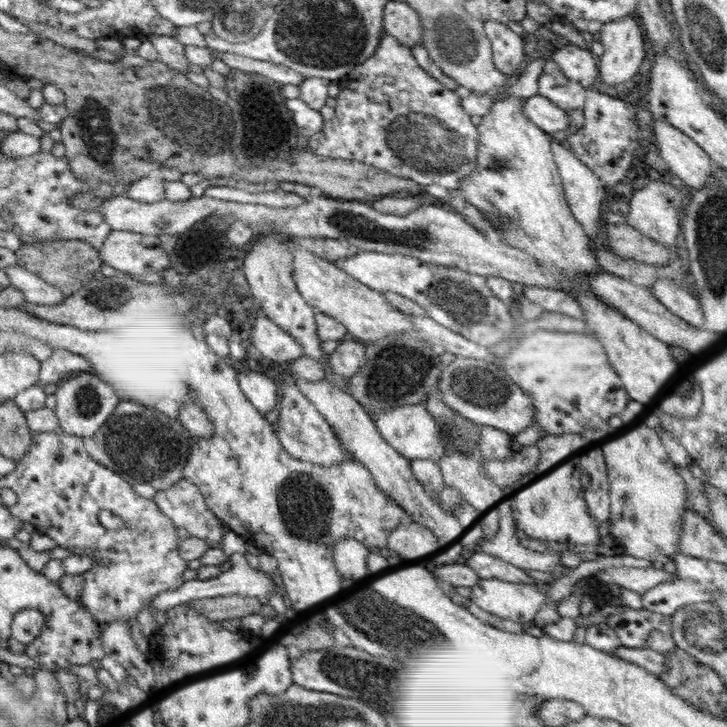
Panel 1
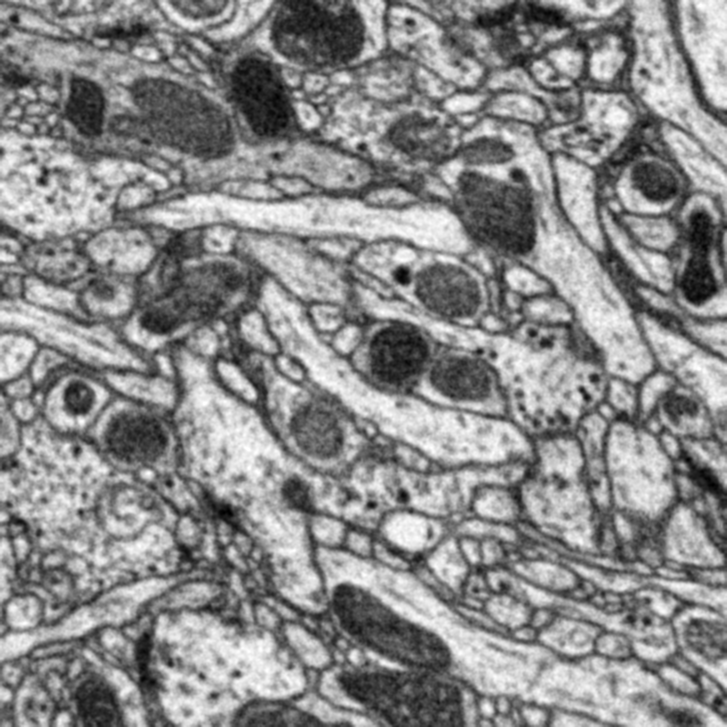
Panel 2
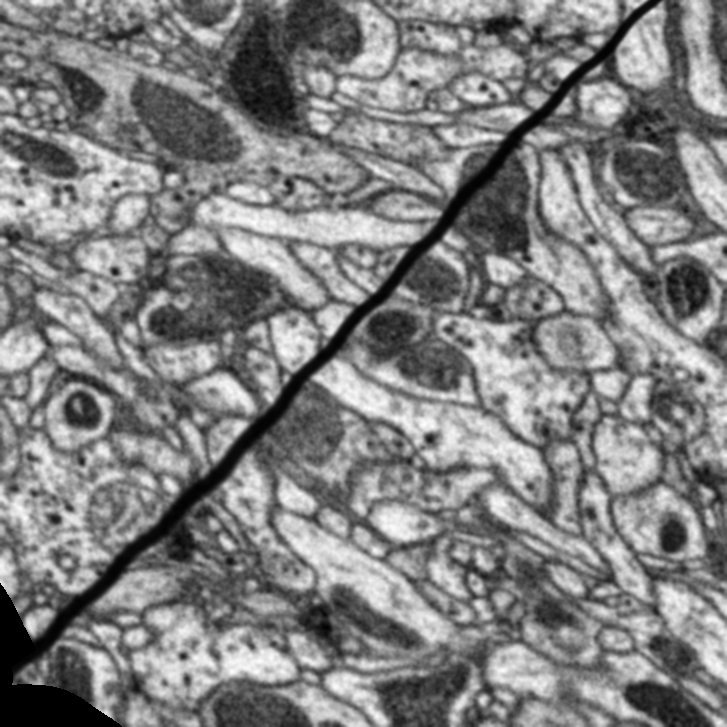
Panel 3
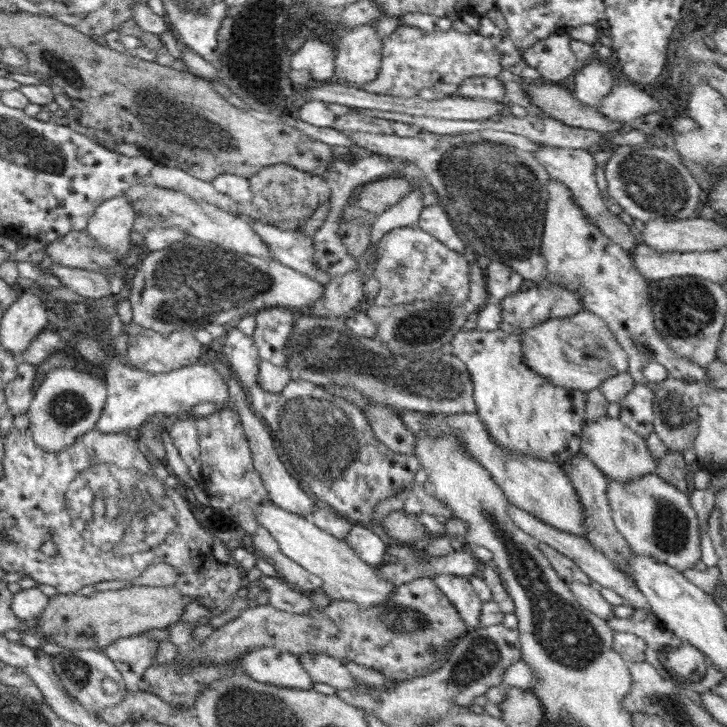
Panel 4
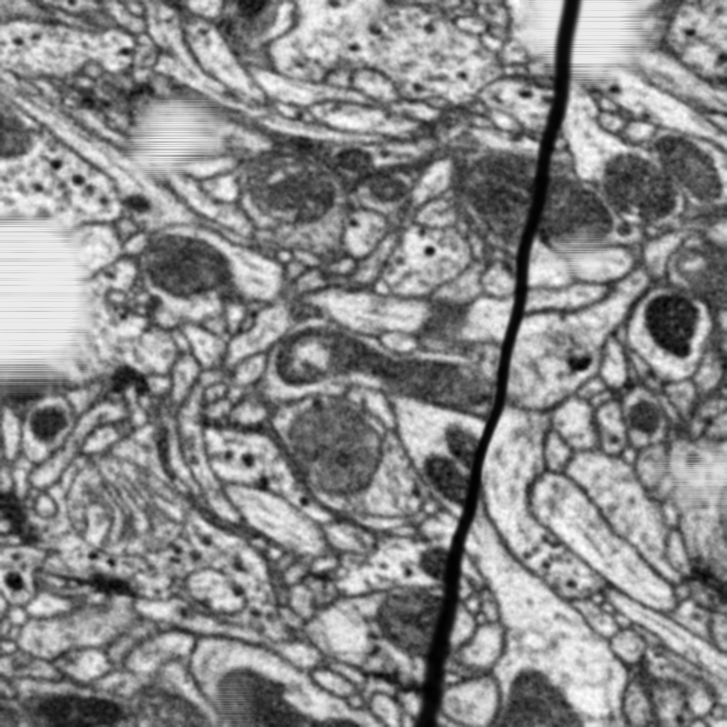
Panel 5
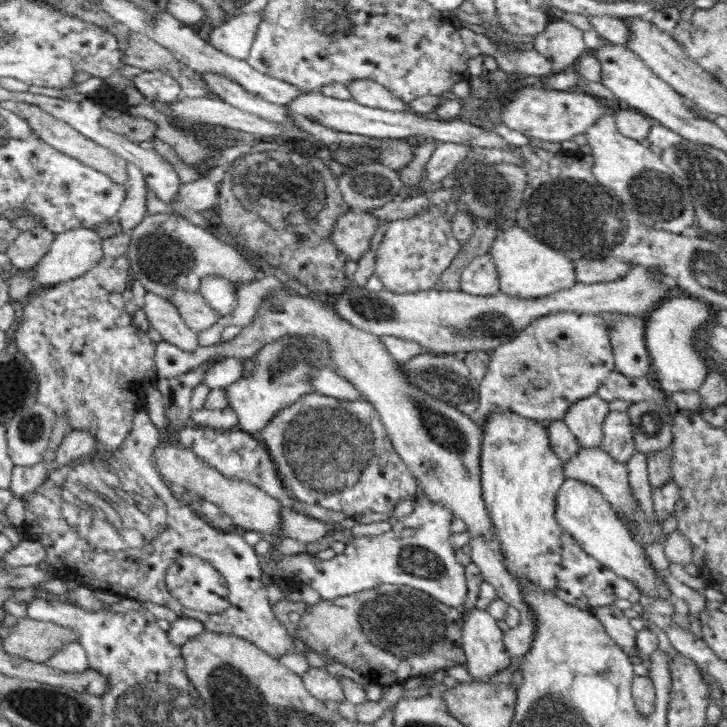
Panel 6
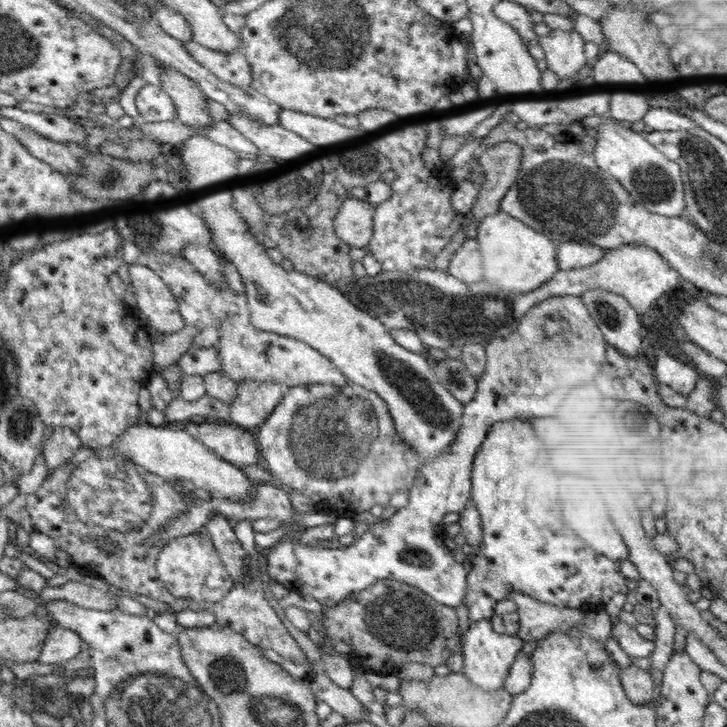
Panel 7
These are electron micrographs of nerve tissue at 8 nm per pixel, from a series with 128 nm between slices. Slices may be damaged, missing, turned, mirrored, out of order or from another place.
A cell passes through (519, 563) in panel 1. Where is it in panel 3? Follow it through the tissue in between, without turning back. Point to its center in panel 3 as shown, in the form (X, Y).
(570, 582)

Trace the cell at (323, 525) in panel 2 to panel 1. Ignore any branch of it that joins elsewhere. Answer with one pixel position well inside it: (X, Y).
(350, 557)

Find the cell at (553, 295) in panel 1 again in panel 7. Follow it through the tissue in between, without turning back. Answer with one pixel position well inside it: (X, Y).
(467, 264)

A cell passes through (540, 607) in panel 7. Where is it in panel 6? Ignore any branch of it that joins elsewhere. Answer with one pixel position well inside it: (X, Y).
(518, 640)

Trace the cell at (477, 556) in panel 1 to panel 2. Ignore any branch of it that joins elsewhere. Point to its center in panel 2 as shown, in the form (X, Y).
(652, 639)

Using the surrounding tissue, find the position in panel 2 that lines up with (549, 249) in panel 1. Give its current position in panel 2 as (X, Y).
(540, 235)

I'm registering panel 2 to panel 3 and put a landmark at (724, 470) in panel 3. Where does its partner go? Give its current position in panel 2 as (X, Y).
(726, 473)

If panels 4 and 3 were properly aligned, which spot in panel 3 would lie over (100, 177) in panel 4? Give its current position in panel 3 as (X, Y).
(104, 181)

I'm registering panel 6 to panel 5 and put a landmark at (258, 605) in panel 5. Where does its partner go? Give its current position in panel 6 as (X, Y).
(243, 602)

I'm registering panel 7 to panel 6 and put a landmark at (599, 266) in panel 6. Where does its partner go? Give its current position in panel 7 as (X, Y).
(596, 250)

